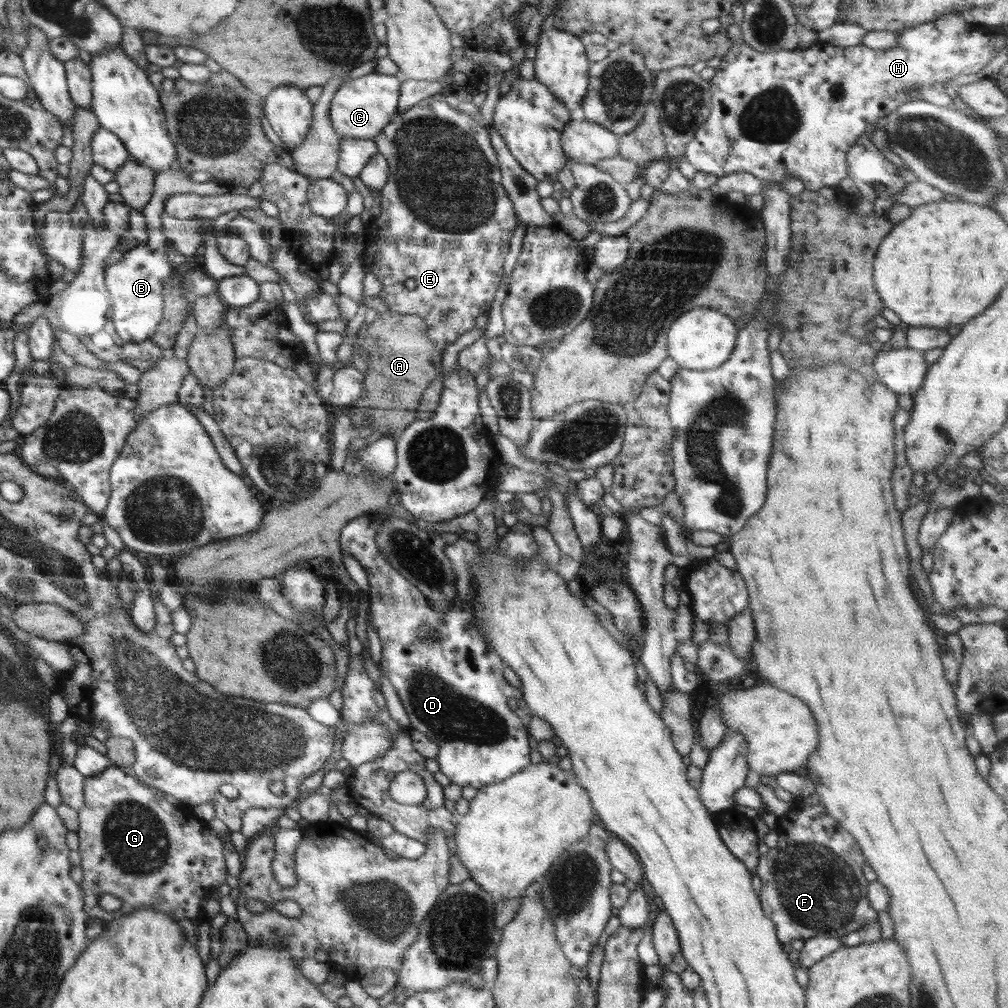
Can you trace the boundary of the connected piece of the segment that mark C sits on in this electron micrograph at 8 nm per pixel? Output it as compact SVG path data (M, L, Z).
M372 72L362 77L344 82L334 93L329 108L330 124L340 139L377 139L381 130L397 114L399 88L402 82L400 75L390 76Z

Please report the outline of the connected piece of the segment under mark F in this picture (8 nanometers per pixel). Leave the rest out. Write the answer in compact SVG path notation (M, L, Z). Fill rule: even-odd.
M794 803L791 807L790 818L792 828L778 826L778 843L765 854L760 856L755 868L762 886L759 900L764 914L772 920L777 939L781 943L793 940L830 936L842 938L863 926L876 921L877 910L874 910L867 899L869 880L862 874L865 858L854 838L838 826L822 804L801 807Z

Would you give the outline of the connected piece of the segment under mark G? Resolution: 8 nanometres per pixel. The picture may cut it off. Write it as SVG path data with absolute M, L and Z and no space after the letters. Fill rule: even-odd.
M112 764L110 767L105 768L102 772L85 777L83 784L83 795L85 798L84 804L78 811L79 828L76 834L79 838L78 852L81 856L80 868L83 870L82 890L85 892L84 901L86 902L85 910L90 917L102 919L108 923L116 918L124 917L139 908L145 906L151 906L158 912L165 912L176 920L182 918L200 919L203 913L202 900L212 897L214 886L220 886L227 882L227 862L224 854L224 843L220 839L218 833L208 826L206 822L200 819L188 818L186 814L183 814L175 805L172 805L167 799L156 798L156 794L152 792L152 787L142 782L142 780L136 779L136 776L130 776L124 773L120 767ZM102 894L112 894L122 900L122 906L114 911L106 911L99 906L98 900Z

